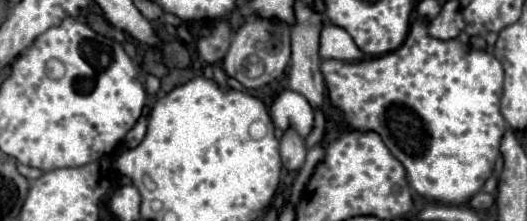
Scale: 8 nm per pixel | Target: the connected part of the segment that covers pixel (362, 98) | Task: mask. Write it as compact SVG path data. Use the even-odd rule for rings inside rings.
M415 18L405 42L397 50L355 64L345 60L321 60L321 74L329 102L345 114L347 124L357 132L379 134L389 152L403 164L409 186L421 196L443 204L465 204L491 176L499 156L499 140L507 128L501 116L503 66L493 54L475 50L459 38L433 38L425 22Z

